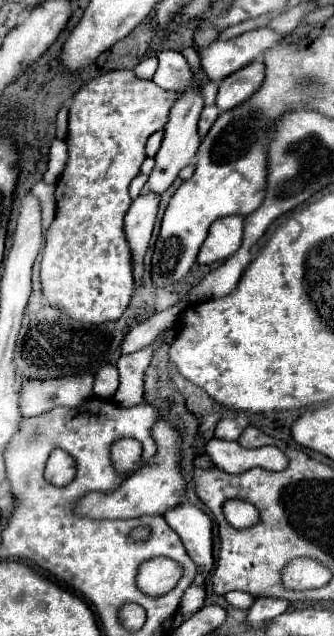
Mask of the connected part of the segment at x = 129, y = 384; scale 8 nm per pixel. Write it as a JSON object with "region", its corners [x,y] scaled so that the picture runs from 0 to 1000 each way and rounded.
{"region":[[[488,520],[461,539],[386,558],[365,558],[347,572],[356,585],[356,608],[341,631],[374,642],[407,638],[428,632],[428,593],[449,574],[458,555],[494,539]]]}

